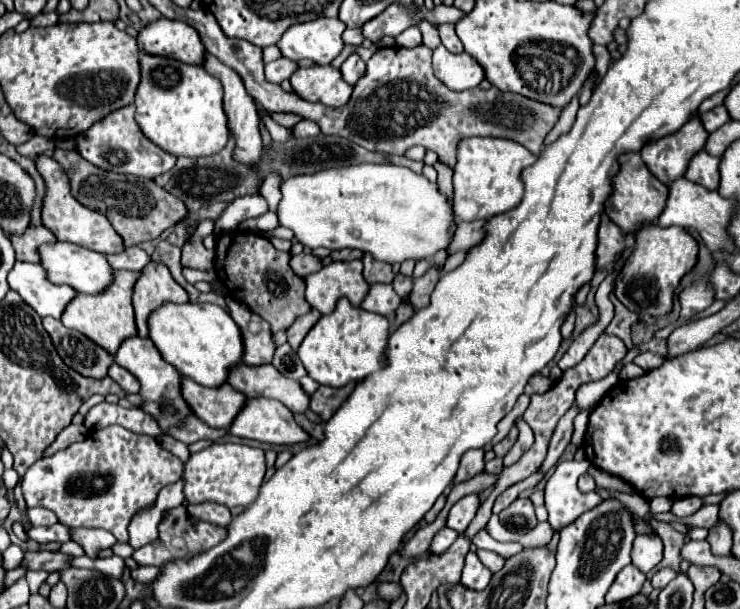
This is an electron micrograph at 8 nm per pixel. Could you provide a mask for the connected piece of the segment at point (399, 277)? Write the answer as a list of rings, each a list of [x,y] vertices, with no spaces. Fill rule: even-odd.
[[[401,272],[395,274],[395,280],[393,280],[393,288],[397,294],[409,294],[411,292],[411,284],[413,284],[413,278],[411,276],[403,276]]]

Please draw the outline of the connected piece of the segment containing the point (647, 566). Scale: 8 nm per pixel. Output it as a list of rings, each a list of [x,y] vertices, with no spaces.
[[[651,532],[651,536],[637,536],[633,542],[633,550],[631,550],[631,558],[633,564],[641,570],[641,572],[649,572],[653,566],[657,566],[663,558],[663,544],[661,538]]]

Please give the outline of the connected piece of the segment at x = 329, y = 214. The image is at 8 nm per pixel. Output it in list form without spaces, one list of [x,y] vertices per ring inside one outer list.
[[[355,164],[343,168],[325,168],[315,174],[291,176],[281,182],[281,202],[277,206],[279,226],[291,228],[295,238],[307,248],[325,246],[329,250],[359,248],[381,262],[403,262],[407,258],[431,258],[449,244],[449,226],[455,220],[447,198],[423,174],[397,164]]]

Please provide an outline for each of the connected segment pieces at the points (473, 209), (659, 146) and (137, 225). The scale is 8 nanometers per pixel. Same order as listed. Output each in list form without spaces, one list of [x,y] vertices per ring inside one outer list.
[[[465,138],[459,142],[457,150],[459,158],[455,164],[453,174],[453,188],[455,188],[455,214],[463,222],[473,220],[487,220],[495,214],[511,210],[523,196],[523,184],[519,180],[521,170],[531,166],[537,158],[529,154],[529,150],[513,140],[507,138]]]
[[[693,114],[679,132],[647,144],[641,150],[641,158],[651,174],[669,186],[677,178],[685,176],[691,156],[703,148],[707,136],[709,134],[705,132],[701,120],[697,114]]]
[[[55,148],[53,158],[69,174],[71,194],[83,206],[105,214],[107,220],[113,224],[113,228],[121,234],[121,238],[123,238],[123,242],[127,246],[157,238],[163,230],[177,224],[177,220],[183,220],[185,214],[187,214],[187,208],[179,198],[171,196],[169,192],[165,192],[161,186],[157,186],[149,178],[137,178],[137,176],[105,172],[105,170],[93,166],[91,162],[87,162],[83,156],[79,156],[77,150]]]

